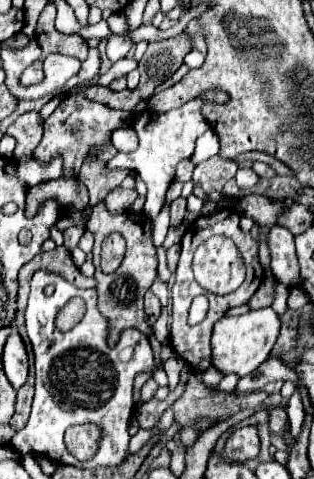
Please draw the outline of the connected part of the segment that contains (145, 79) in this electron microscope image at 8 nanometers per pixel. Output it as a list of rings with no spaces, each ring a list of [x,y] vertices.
[[[180,33],[180,35],[174,35],[174,37],[170,37],[170,39],[162,39],[162,41],[152,41],[152,43],[148,43],[148,49],[146,49],[146,53],[144,53],[144,57],[148,57],[148,71],[146,71],[146,69],[140,69],[140,85],[132,91],[130,97],[116,97],[116,93],[108,91],[106,87],[96,87],[96,85],[92,85],[92,89],[72,89],[70,95],[72,95],[72,93],[82,93],[84,97],[90,97],[90,99],[94,99],[94,101],[100,101],[100,103],[104,103],[104,105],[108,105],[108,107],[112,107],[112,109],[122,109],[122,111],[132,113],[134,107],[136,107],[140,101],[148,101],[148,99],[152,97],[156,85],[164,83],[168,77],[172,77],[172,75],[178,71],[178,67],[184,63],[186,53],[190,53],[190,51],[192,51],[192,37],[190,37],[188,33]]]

